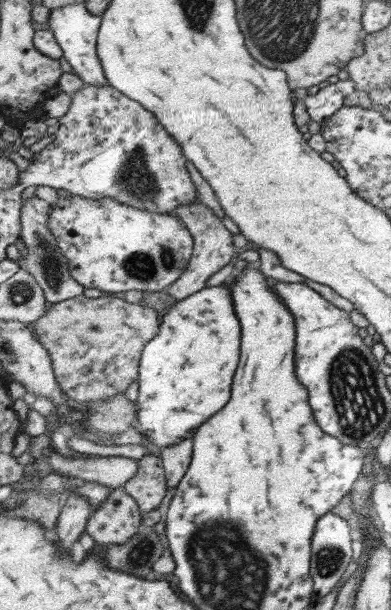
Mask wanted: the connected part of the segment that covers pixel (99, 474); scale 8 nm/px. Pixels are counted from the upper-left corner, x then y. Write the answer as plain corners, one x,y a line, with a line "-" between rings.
55,450
45,456
53,470
109,488
121,487
137,470
137,459
123,456
67,458

